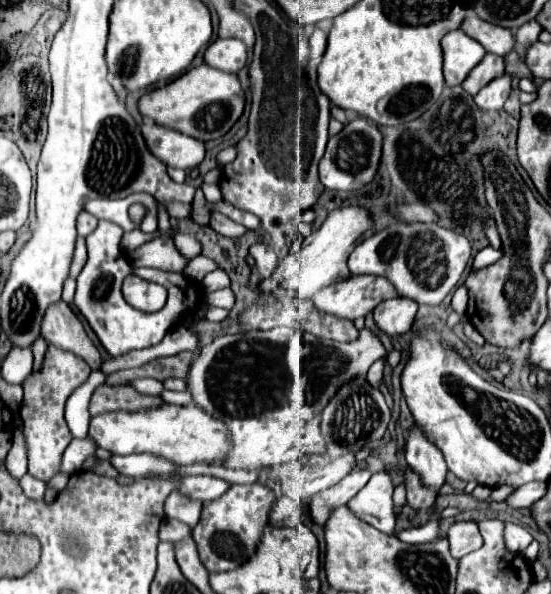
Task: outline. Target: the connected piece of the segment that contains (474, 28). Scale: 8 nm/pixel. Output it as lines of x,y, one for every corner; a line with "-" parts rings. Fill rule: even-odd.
467,16
461,30
475,38
479,44
483,44
487,52
497,56
507,56
515,48
515,34
509,28
495,26
477,16

